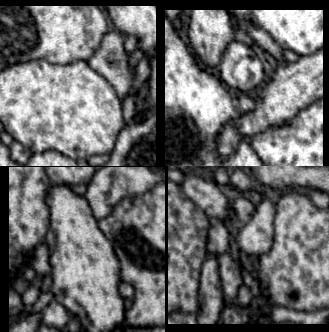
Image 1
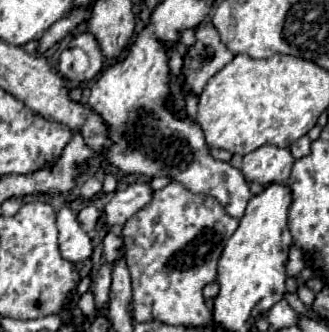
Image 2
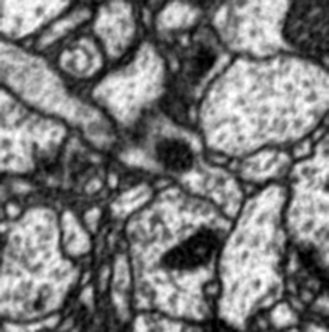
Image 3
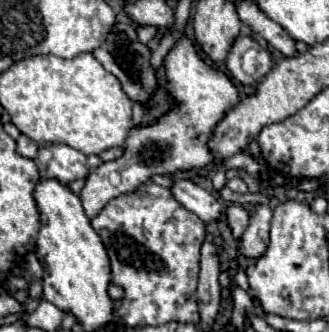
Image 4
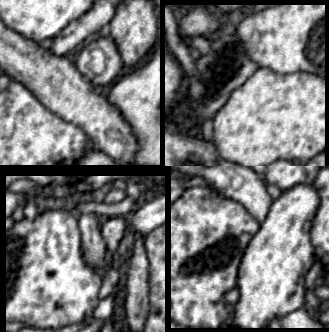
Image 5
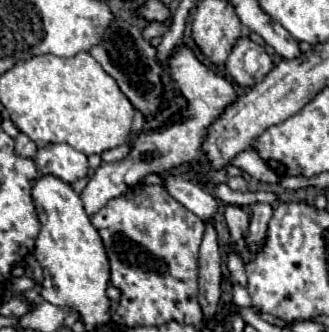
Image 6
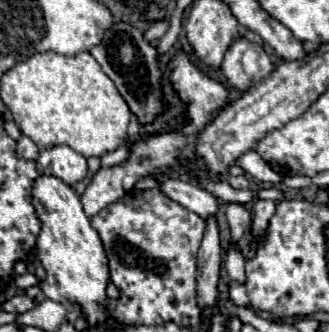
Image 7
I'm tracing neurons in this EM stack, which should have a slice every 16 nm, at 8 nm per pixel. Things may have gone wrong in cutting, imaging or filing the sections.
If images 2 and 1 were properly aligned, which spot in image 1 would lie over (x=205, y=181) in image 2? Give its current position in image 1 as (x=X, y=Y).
(x=131, y=181)

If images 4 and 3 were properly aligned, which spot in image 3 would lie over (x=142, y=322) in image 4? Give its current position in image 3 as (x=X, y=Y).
(x=187, y=317)

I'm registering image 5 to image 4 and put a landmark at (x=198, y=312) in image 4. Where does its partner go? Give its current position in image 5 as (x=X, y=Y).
(x=146, y=326)

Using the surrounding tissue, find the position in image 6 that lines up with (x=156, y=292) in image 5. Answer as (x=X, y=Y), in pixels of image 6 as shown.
(x=190, y=278)

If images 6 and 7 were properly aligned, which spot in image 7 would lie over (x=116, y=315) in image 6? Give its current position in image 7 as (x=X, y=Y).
(x=116, y=312)

